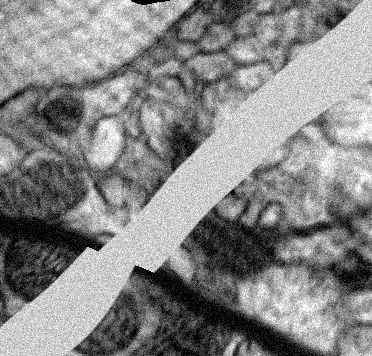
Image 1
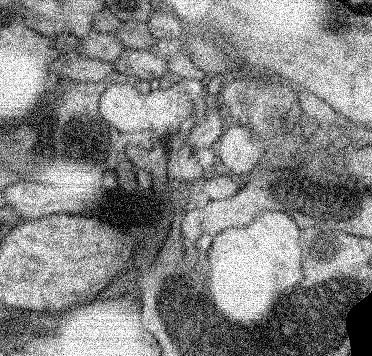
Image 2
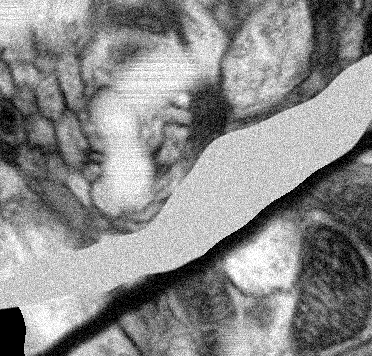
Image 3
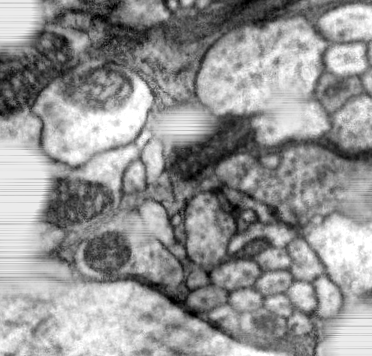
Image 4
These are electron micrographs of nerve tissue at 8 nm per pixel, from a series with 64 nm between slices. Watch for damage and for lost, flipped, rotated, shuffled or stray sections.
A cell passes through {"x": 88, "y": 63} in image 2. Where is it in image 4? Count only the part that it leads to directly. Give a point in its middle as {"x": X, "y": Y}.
{"x": 271, "y": 257}

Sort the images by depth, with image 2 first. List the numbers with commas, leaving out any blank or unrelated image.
2, 3, 1, 4

